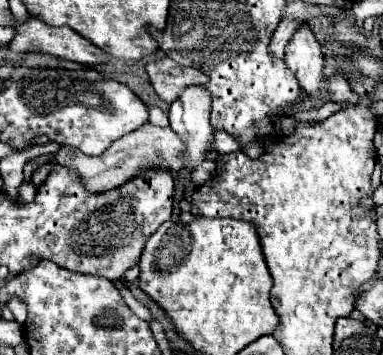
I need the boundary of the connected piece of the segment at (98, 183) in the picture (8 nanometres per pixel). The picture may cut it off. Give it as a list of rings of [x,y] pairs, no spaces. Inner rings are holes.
[[[142,125],[140,129],[116,139],[102,155],[88,157],[78,149],[72,147],[60,147],[60,151],[50,159],[50,165],[64,165],[72,169],[82,185],[88,189],[88,193],[104,193],[110,189],[116,189],[130,181],[132,177],[138,177],[144,169],[162,169],[168,173],[180,173],[182,169],[182,155],[184,153],[182,137],[176,135],[170,127],[156,127],[156,125]]]

